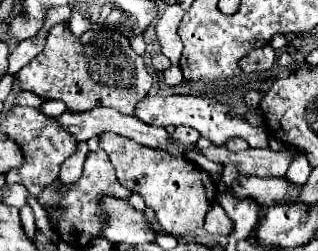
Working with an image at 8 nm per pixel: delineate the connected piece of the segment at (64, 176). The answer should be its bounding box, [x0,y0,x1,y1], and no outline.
[58,142,88,184]

